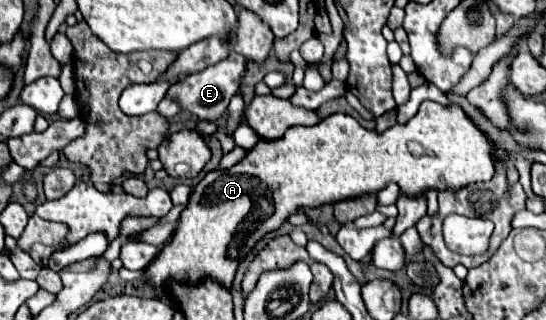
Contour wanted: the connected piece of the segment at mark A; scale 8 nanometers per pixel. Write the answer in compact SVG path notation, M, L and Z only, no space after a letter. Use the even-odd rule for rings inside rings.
M424 101L418 113L404 125L394 125L382 133L364 129L348 113L332 113L312 127L292 127L280 139L260 139L252 151L230 169L214 169L194 185L188 205L184 207L178 225L160 249L160 255L144 269L144 283L152 289L162 289L170 279L196 285L202 279L216 279L222 287L232 289L234 275L240 261L256 247L256 243L270 231L282 227L288 217L300 209L316 209L326 203L338 203L370 193L382 191L386 185L396 183L402 195L420 197L428 191L458 191L470 183L490 181L494 165L502 161L496 157L496 143L476 127L476 123L456 103L440 105Z

